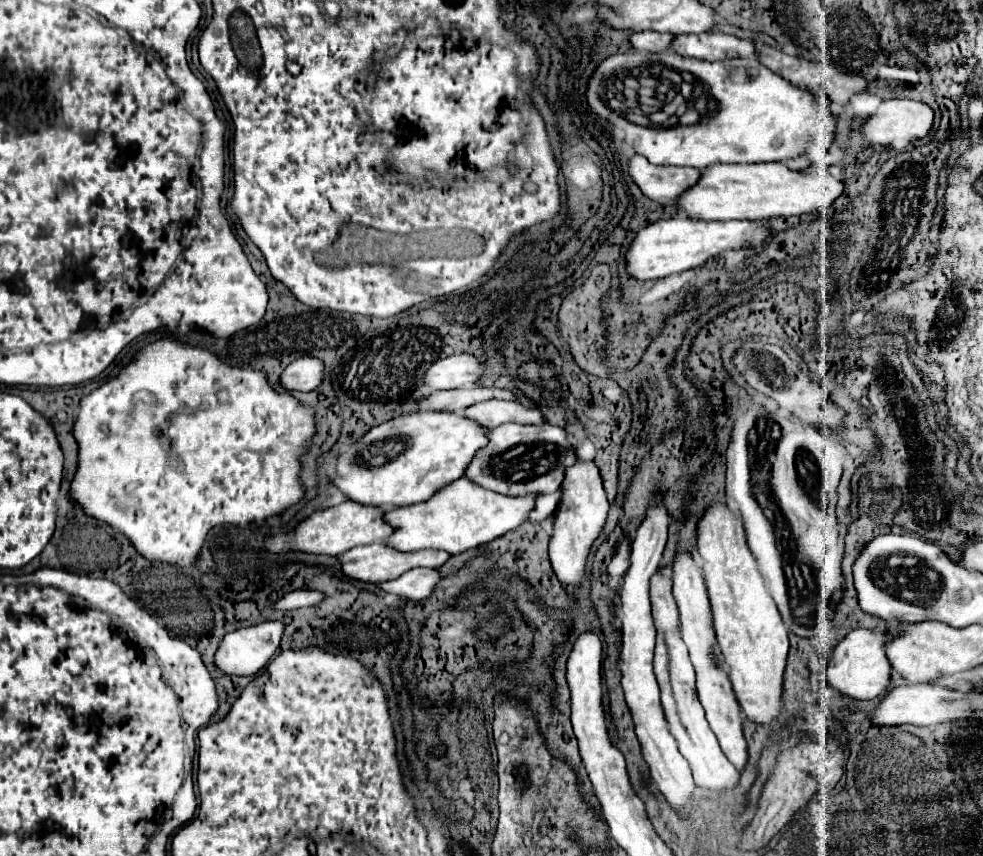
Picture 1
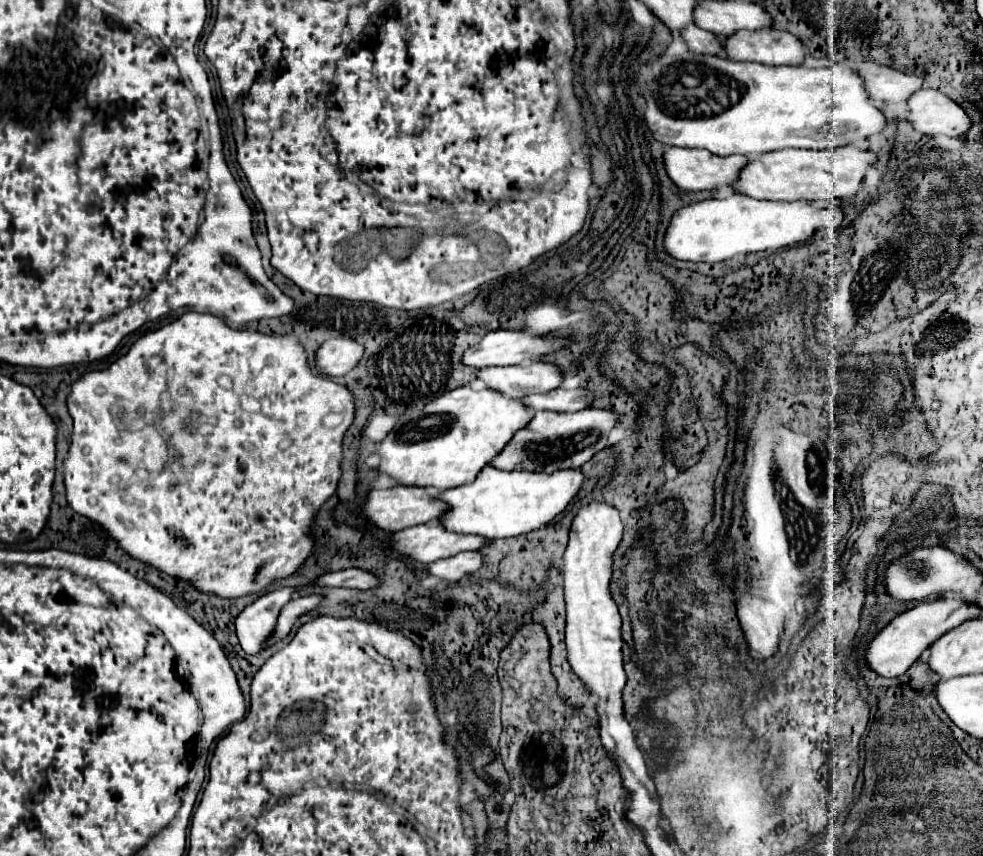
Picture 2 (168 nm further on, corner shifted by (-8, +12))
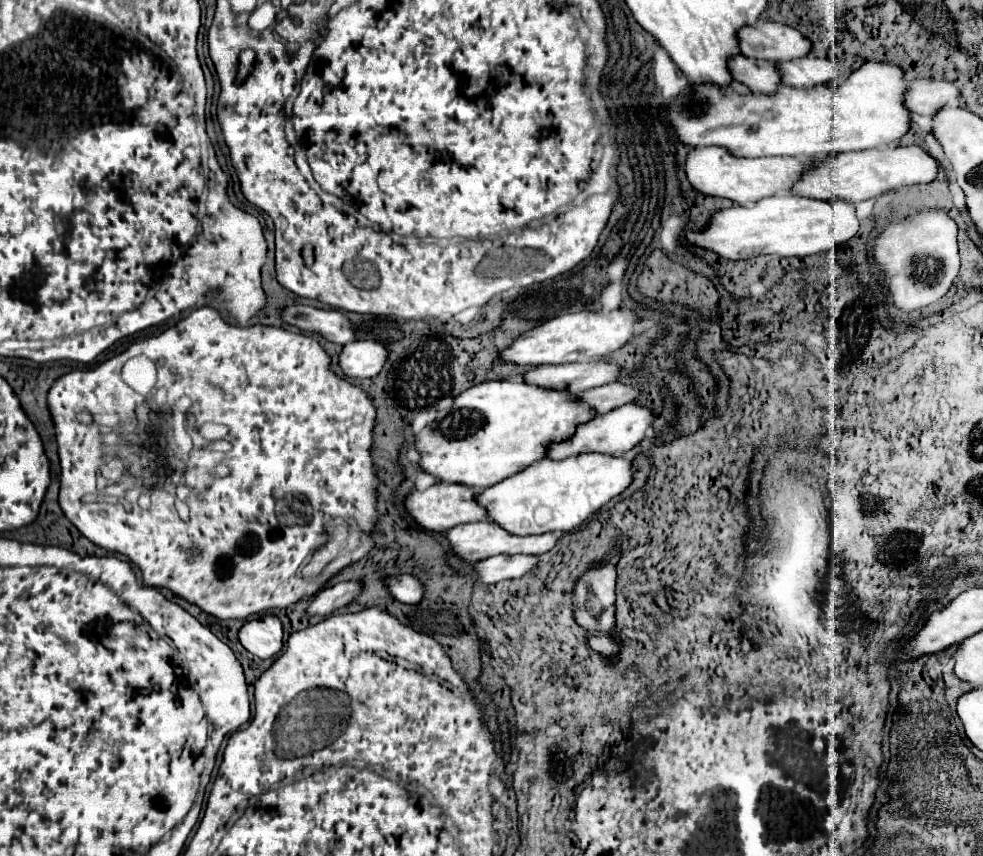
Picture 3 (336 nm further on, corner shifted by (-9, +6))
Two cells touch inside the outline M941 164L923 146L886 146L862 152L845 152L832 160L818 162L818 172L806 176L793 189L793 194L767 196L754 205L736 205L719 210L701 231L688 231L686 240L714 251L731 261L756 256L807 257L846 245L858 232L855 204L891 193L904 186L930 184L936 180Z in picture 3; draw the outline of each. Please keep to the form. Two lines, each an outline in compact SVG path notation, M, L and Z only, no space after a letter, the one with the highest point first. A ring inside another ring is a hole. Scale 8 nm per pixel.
M886 146L862 152L845 152L832 160L818 162L818 172L806 176L793 189L793 194L818 200L846 200L856 204L891 193L904 186L930 184L936 180L941 164L923 146Z
M795 194L767 196L754 205L736 205L719 210L701 231L688 231L686 240L714 251L731 261L748 260L756 256L807 257L846 245L858 232L859 214L855 205L846 200L818 200Z

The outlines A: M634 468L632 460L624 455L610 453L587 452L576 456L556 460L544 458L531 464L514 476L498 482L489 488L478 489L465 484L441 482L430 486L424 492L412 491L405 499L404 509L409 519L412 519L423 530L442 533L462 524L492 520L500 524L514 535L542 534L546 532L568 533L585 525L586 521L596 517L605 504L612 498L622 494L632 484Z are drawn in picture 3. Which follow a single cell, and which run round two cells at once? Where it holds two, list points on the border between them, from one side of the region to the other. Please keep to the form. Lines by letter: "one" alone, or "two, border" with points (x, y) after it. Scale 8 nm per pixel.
A: two, border (479, 491), (476, 500), (487, 509), (489, 518)

